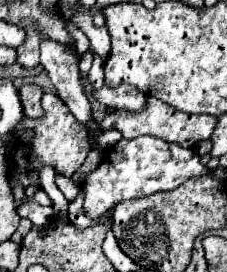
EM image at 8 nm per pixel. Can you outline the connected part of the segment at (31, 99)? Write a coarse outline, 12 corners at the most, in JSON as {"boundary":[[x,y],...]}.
{"boundary":[[35,84],[19,90],[23,114],[39,118],[43,90]]}

